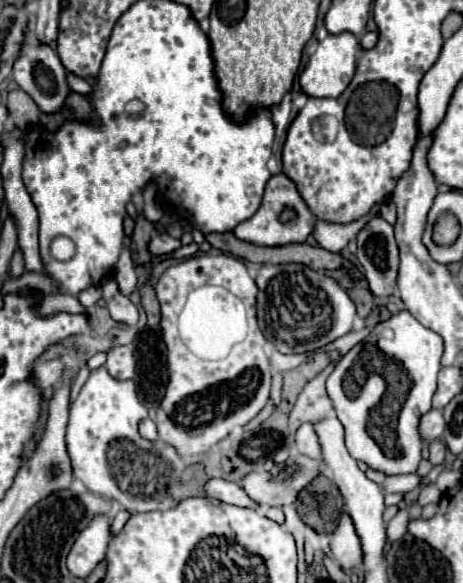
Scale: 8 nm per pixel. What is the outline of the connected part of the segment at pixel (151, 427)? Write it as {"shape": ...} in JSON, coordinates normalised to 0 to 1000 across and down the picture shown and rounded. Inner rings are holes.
{"shape":[[[324,715],[307,719],[298,736],[302,736],[302,746],[307,746],[311,753],[320,753],[320,756],[333,756],[333,753],[341,753],[341,746],[337,746],[337,729],[333,729],[333,722],[328,722]]]}

